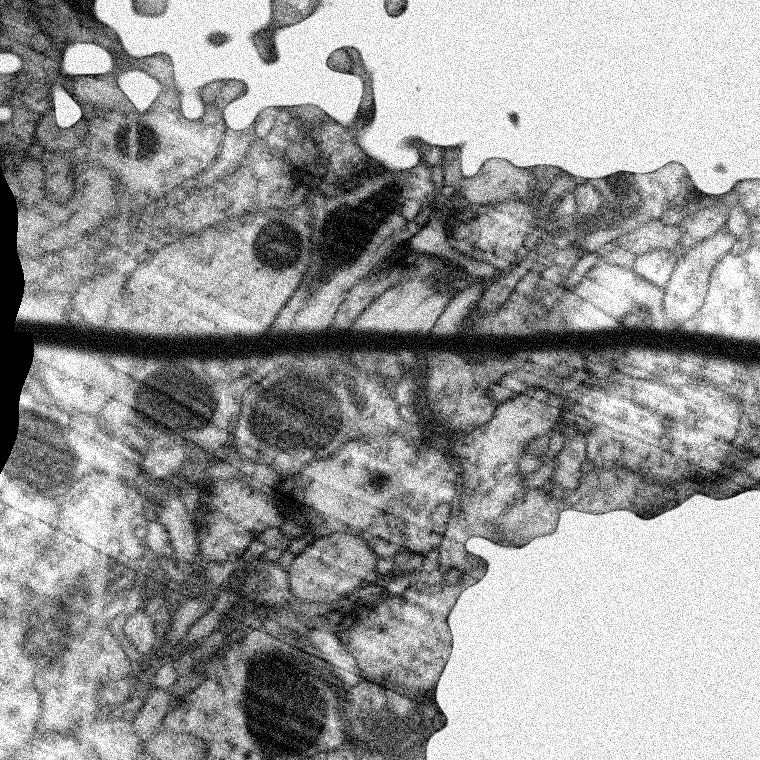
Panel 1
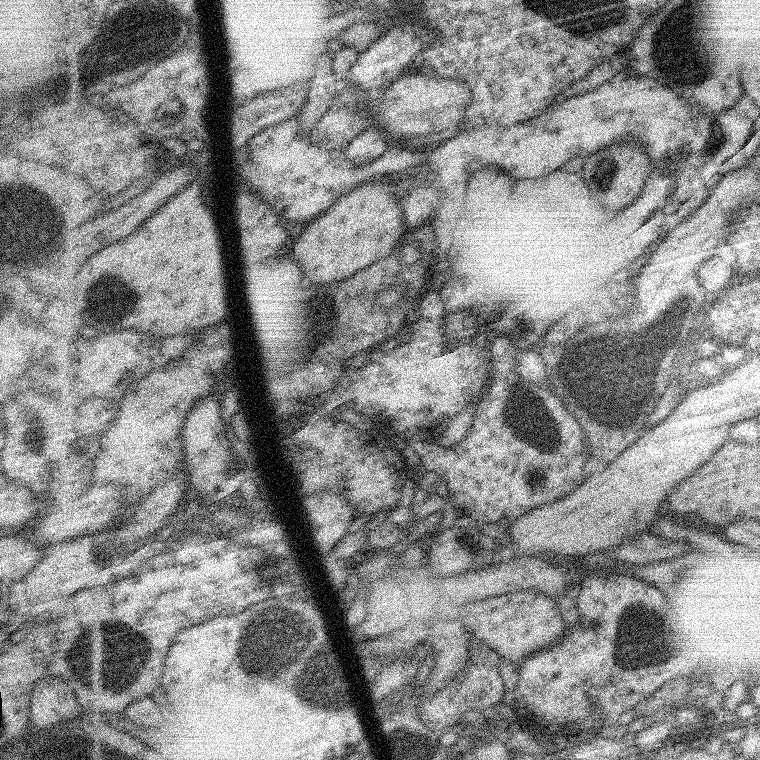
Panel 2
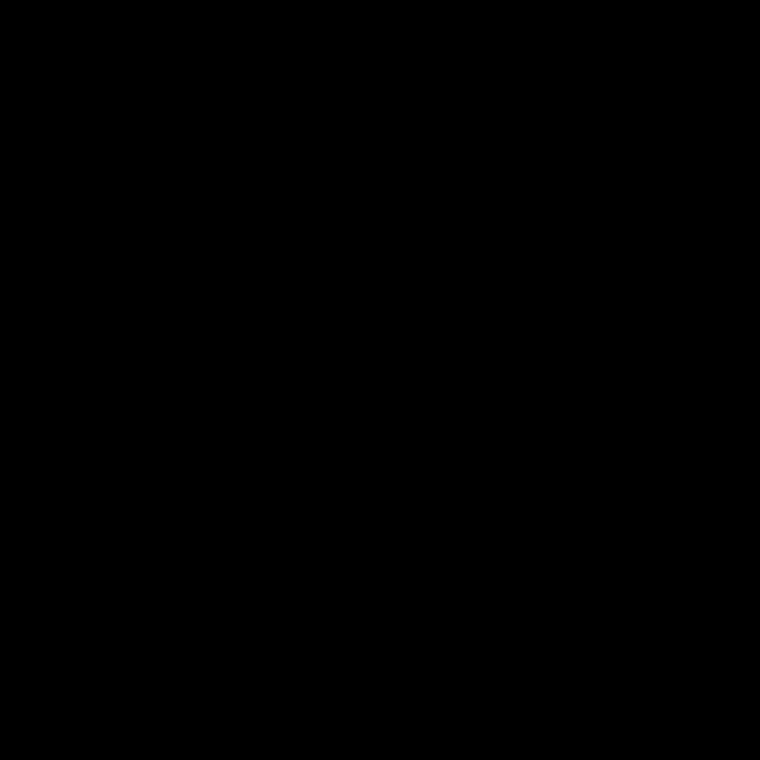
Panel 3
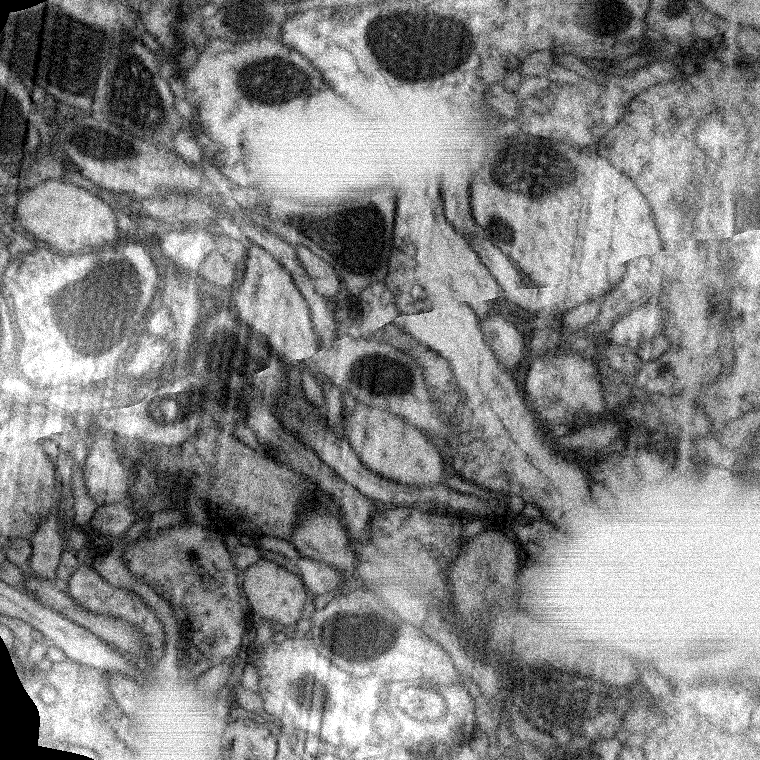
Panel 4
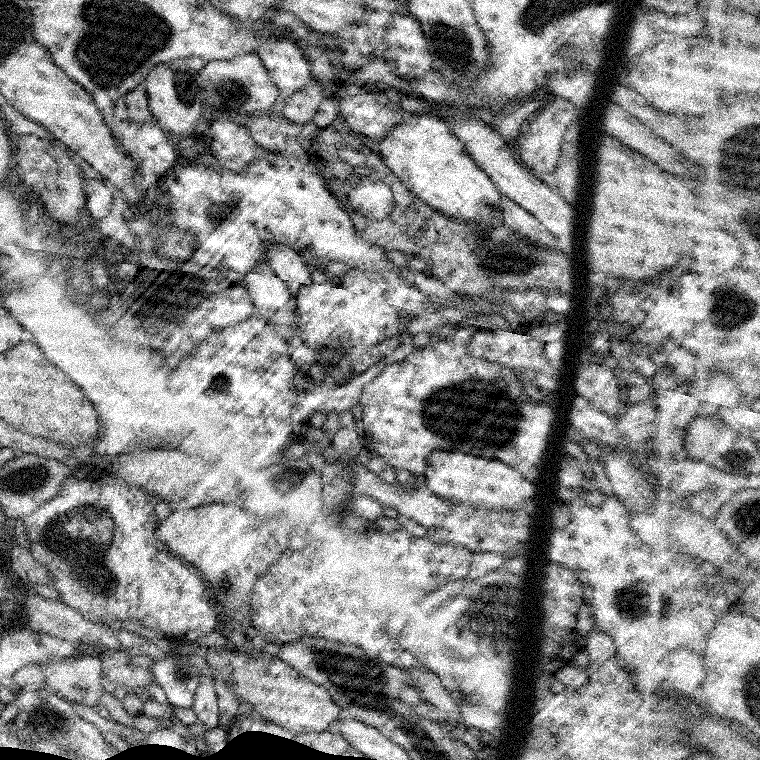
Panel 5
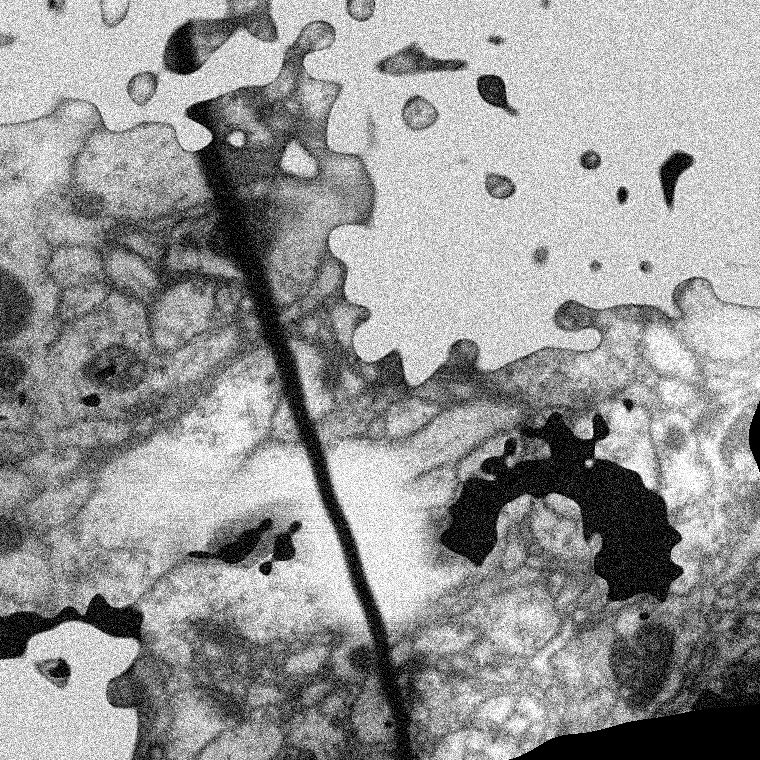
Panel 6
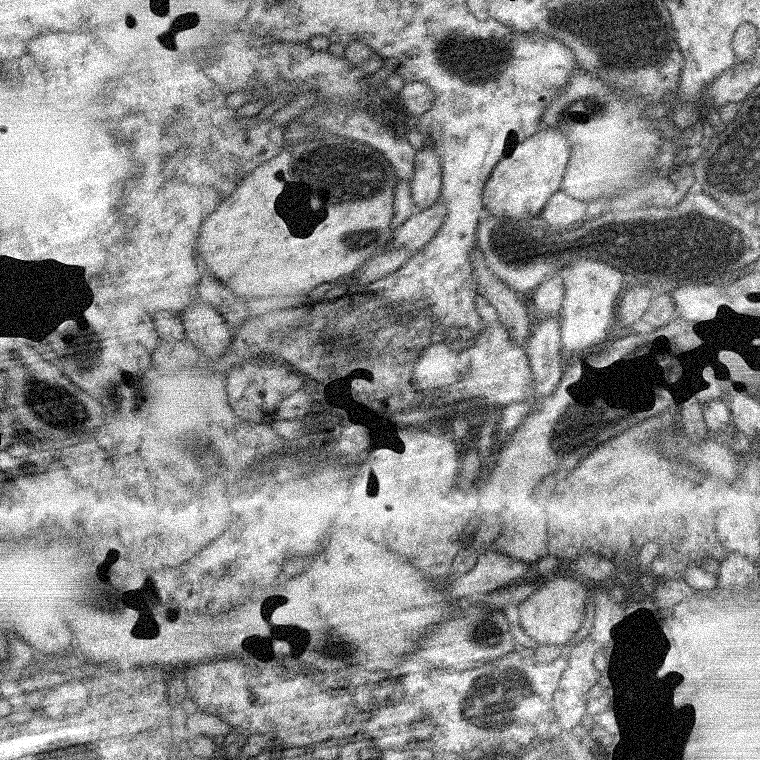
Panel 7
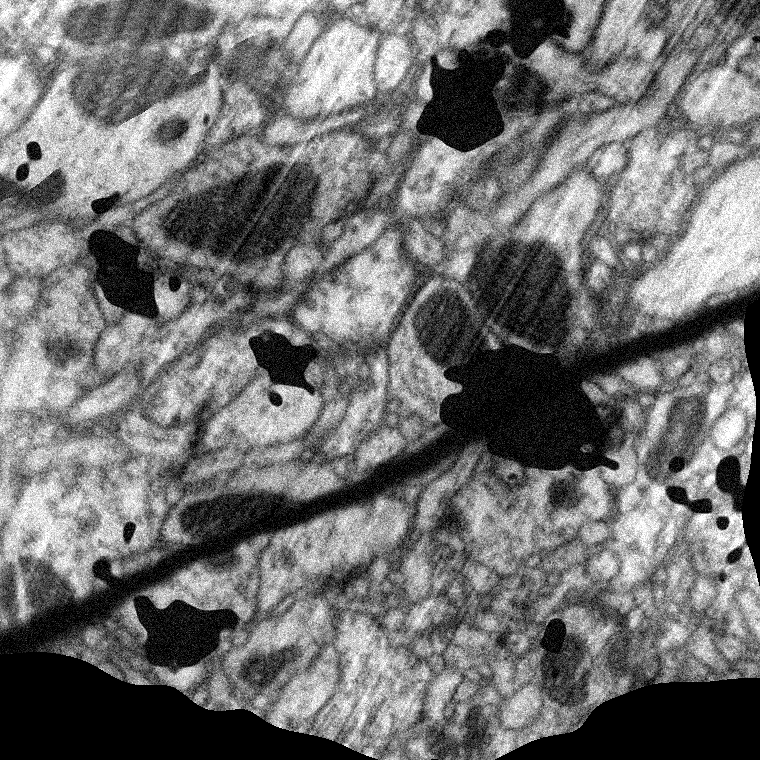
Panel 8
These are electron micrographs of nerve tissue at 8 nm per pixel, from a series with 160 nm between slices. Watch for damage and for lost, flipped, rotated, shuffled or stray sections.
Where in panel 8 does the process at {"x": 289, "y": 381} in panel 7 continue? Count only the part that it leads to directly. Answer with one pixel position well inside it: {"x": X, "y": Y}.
{"x": 164, "y": 299}

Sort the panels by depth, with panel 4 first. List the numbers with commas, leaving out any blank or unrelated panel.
4, 7, 6, 8, 2, 5, 1

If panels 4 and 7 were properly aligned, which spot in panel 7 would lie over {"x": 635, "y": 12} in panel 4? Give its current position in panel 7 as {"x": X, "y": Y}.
{"x": 265, "y": 0}

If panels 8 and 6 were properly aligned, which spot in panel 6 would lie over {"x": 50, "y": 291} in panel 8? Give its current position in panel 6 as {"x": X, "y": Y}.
{"x": 95, "y": 311}

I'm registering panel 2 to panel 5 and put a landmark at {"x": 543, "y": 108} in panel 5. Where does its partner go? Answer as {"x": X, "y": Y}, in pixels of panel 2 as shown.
{"x": 242, "y": 191}

